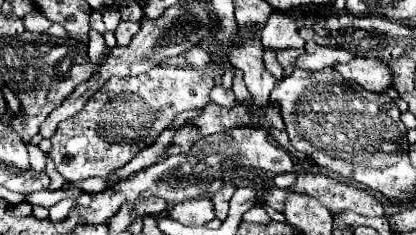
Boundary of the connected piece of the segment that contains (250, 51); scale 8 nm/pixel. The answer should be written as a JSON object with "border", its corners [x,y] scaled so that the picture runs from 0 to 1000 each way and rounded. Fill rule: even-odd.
{"border":[[[594,170],[570,187],[565,204],[546,204],[550,264],[584,306],[599,409],[613,426],[613,443],[642,451],[642,417],[661,366],[661,332],[637,298],[627,230],[632,196],[623,170]]]}

